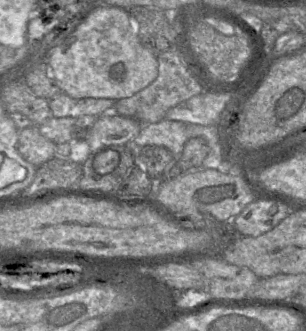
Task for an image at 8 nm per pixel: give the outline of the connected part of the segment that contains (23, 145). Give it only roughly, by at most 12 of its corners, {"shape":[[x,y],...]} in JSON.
{"shape":[[38,126],[18,131],[16,149],[39,167],[54,157],[56,144]]}

